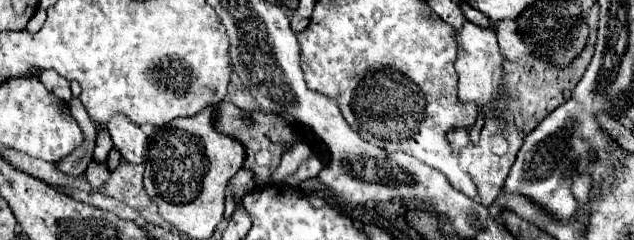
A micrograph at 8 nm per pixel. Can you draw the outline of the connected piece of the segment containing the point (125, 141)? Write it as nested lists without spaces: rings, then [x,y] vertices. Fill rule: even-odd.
[[[113,116],[107,124],[113,146],[121,152],[121,158],[129,164],[143,164],[143,150],[147,136],[143,130],[125,116]]]

